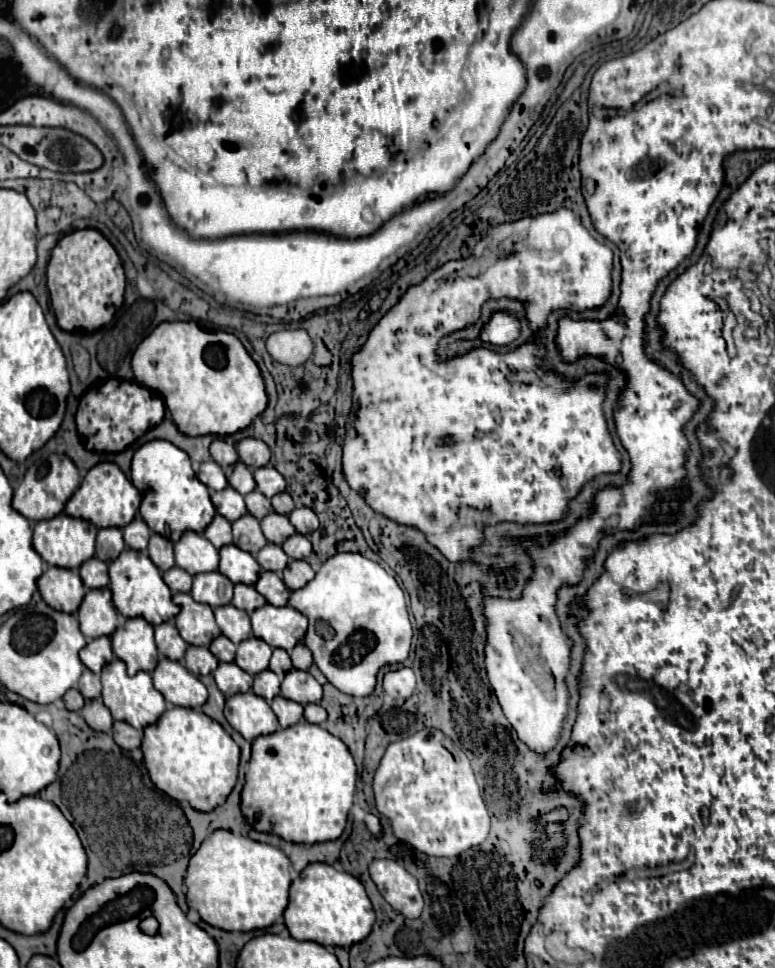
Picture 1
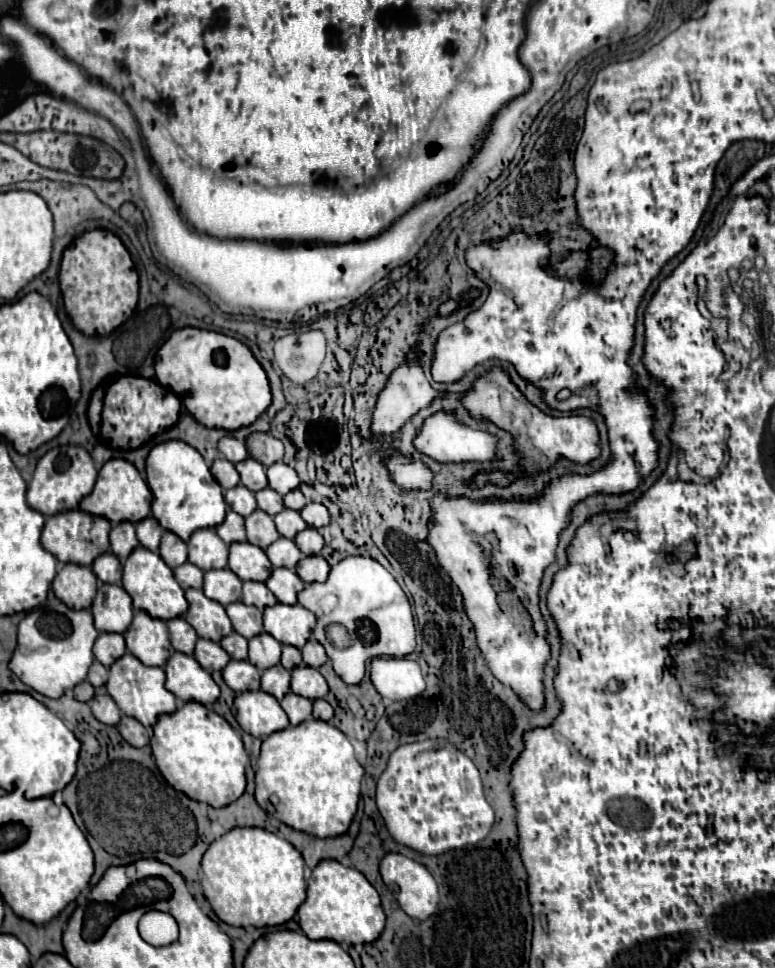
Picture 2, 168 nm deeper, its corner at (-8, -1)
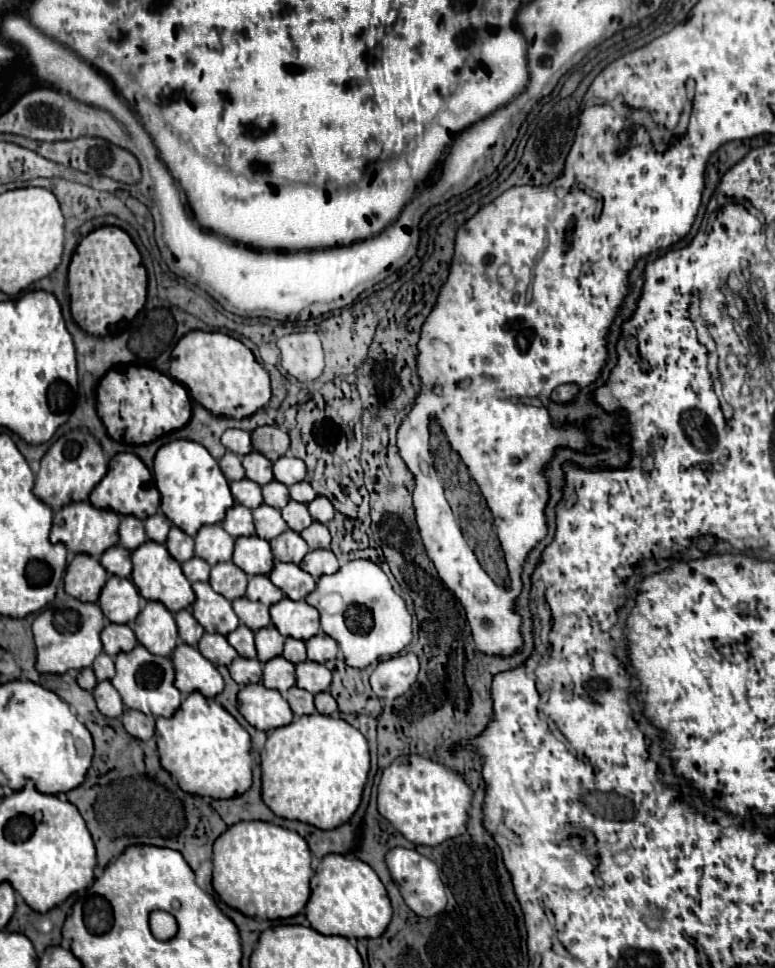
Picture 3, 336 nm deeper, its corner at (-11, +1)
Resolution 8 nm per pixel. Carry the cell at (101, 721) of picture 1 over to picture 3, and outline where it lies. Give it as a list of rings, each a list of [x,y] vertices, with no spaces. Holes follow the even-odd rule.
[[[109,681],[97,683],[97,687],[93,689],[93,699],[97,703],[97,709],[105,717],[121,717],[123,703],[121,703],[121,697],[119,697],[117,689]]]

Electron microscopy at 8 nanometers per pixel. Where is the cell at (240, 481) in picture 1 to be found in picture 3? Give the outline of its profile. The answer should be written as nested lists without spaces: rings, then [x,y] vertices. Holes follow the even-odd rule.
[[[251,451],[249,455],[243,457],[243,467],[245,467],[247,479],[255,481],[257,485],[267,485],[273,481],[273,471],[271,471],[273,463],[267,461],[267,457],[263,457],[257,451]]]

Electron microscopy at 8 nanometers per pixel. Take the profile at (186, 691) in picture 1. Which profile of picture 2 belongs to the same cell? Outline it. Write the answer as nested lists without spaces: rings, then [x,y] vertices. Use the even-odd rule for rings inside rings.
[[[174,653],[166,667],[166,687],[182,701],[198,701],[202,705],[212,705],[220,689],[214,683],[212,675],[200,667],[200,663],[192,655]]]

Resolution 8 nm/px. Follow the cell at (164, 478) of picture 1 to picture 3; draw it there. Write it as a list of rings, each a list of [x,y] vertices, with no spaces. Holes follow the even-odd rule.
[[[177,439],[159,447],[155,455],[153,477],[161,493],[163,515],[191,537],[203,525],[221,523],[227,509],[235,505],[235,499],[229,491],[229,483],[221,473],[217,461],[207,453],[207,449],[203,449],[203,445],[195,441]]]

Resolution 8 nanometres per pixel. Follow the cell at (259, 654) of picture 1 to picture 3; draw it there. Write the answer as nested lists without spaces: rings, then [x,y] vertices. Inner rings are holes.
[[[267,625],[255,633],[255,649],[257,659],[261,663],[267,663],[273,657],[279,657],[283,653],[285,637],[275,629],[275,625]]]

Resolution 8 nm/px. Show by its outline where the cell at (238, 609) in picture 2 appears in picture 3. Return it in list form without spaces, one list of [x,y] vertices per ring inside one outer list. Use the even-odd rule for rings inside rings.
[[[239,597],[233,601],[233,609],[243,625],[247,625],[253,633],[267,627],[269,621],[269,607],[259,601],[249,601],[247,597]]]

